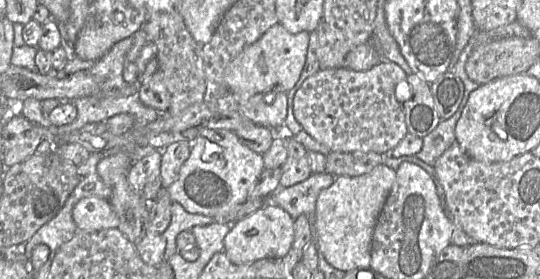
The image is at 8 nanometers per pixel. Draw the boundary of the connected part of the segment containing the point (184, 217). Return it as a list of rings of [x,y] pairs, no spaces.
[[[174,201],[171,204],[171,222],[163,236],[166,239],[164,259],[168,260],[177,251],[176,240],[178,234],[184,230],[191,230],[195,226],[206,226],[215,222],[215,219],[199,213],[190,213],[184,207]]]

